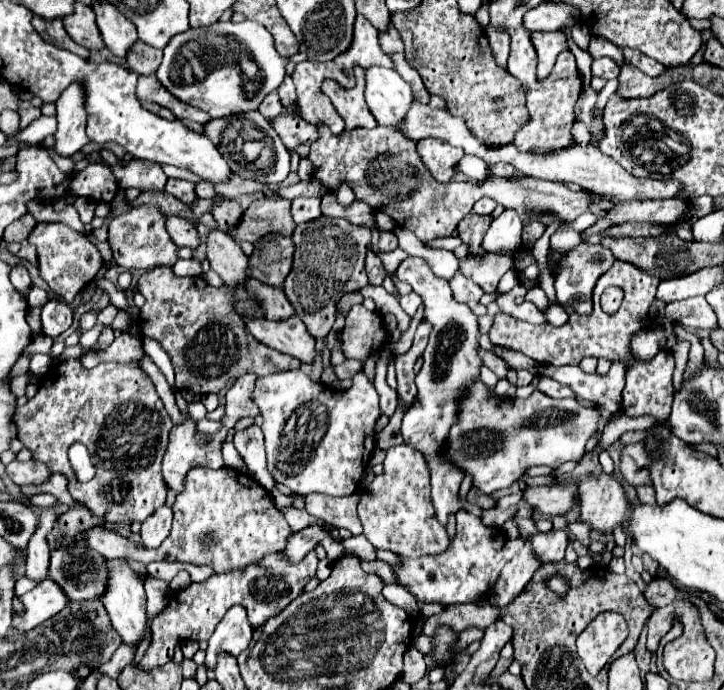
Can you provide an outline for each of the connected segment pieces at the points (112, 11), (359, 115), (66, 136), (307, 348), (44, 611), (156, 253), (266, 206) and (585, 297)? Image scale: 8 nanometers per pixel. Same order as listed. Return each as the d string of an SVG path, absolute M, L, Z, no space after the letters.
M94 3L96 25L102 33L104 45L120 59L126 59L130 47L138 41L138 31L130 19L126 19L110 3Z
M354 67L352 73L354 73L354 79L356 79L356 85L352 89L346 89L340 83L334 83L332 79L326 79L326 83L322 83L322 91L326 91L332 105L336 107L340 117L346 121L346 129L354 129L354 127L372 129L378 123L376 123L376 119L372 117L372 113L366 107L364 69Z
M72 83L60 99L56 101L56 145L54 151L62 157L70 157L78 153L84 145L90 143L86 135L86 91L82 91L82 83Z
M242 313L242 319L248 331L272 349L288 353L300 361L314 359L314 337L306 331L306 325L292 315L282 321L268 321L266 317L252 317L250 313Z
M46 577L38 587L34 587L32 591L22 595L22 603L24 603L24 617L14 617L12 621L12 629L20 629L20 631L30 631L36 625L44 623L46 619L58 615L66 605L66 593L62 591L62 587L58 587L58 583L54 583L50 577Z
M148 205L134 207L128 213L112 219L108 227L108 245L118 265L126 269L152 269L158 265L174 265L174 261L178 259L176 245L172 243L164 227L164 215L156 207Z
M262 197L242 213L242 219L230 231L232 239L240 241L258 241L266 233L282 233L292 235L296 223L292 225L290 215L290 201L288 199L268 199Z
M586 241L580 243L574 251L566 251L558 263L552 265L554 273L554 287L556 287L556 299L564 307L572 307L578 315L590 315L592 311L592 291L596 287L596 281L602 273L606 273L614 263L614 255L602 247L602 245L590 245Z

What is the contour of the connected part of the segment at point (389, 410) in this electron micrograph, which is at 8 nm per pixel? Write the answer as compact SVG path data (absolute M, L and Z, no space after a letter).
M380 357L380 359L378 359L378 375L376 375L376 381L374 381L374 383L376 383L378 395L380 395L380 411L390 417L390 415L394 413L394 409L396 409L398 393L396 393L392 387L388 387L388 383L386 383L387 366L388 361Z

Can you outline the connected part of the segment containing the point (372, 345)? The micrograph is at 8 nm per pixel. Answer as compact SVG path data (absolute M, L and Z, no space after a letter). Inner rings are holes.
M354 305L346 317L342 351L348 359L368 359L386 341L382 319L376 311L368 311L362 305Z

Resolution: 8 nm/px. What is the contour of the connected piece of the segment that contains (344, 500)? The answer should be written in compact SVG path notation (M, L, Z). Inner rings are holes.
M360 489L346 497L328 497L328 495L310 493L310 495L306 495L306 511L326 525L344 527L344 529L352 531L354 535L360 535L362 525L356 515L356 505L358 505L360 497L362 497Z

